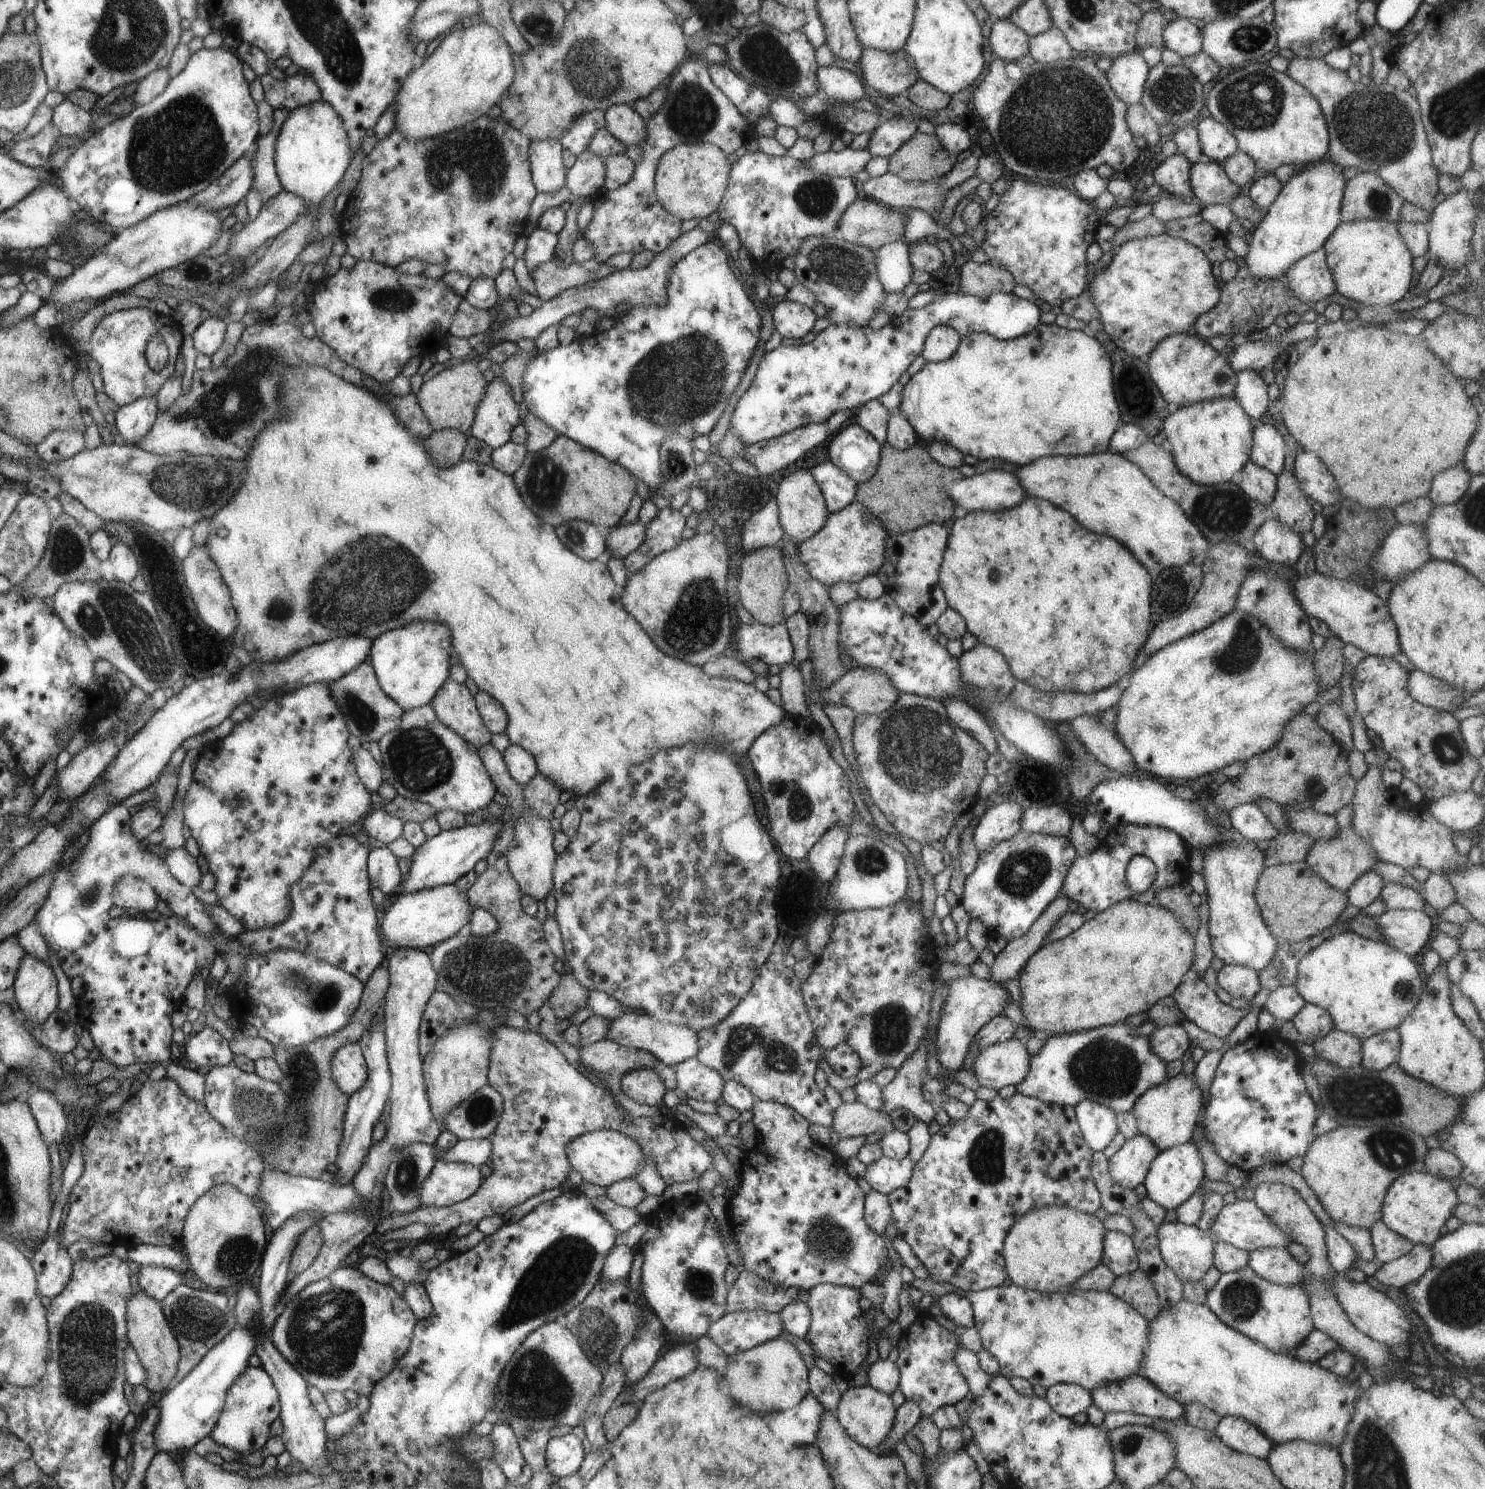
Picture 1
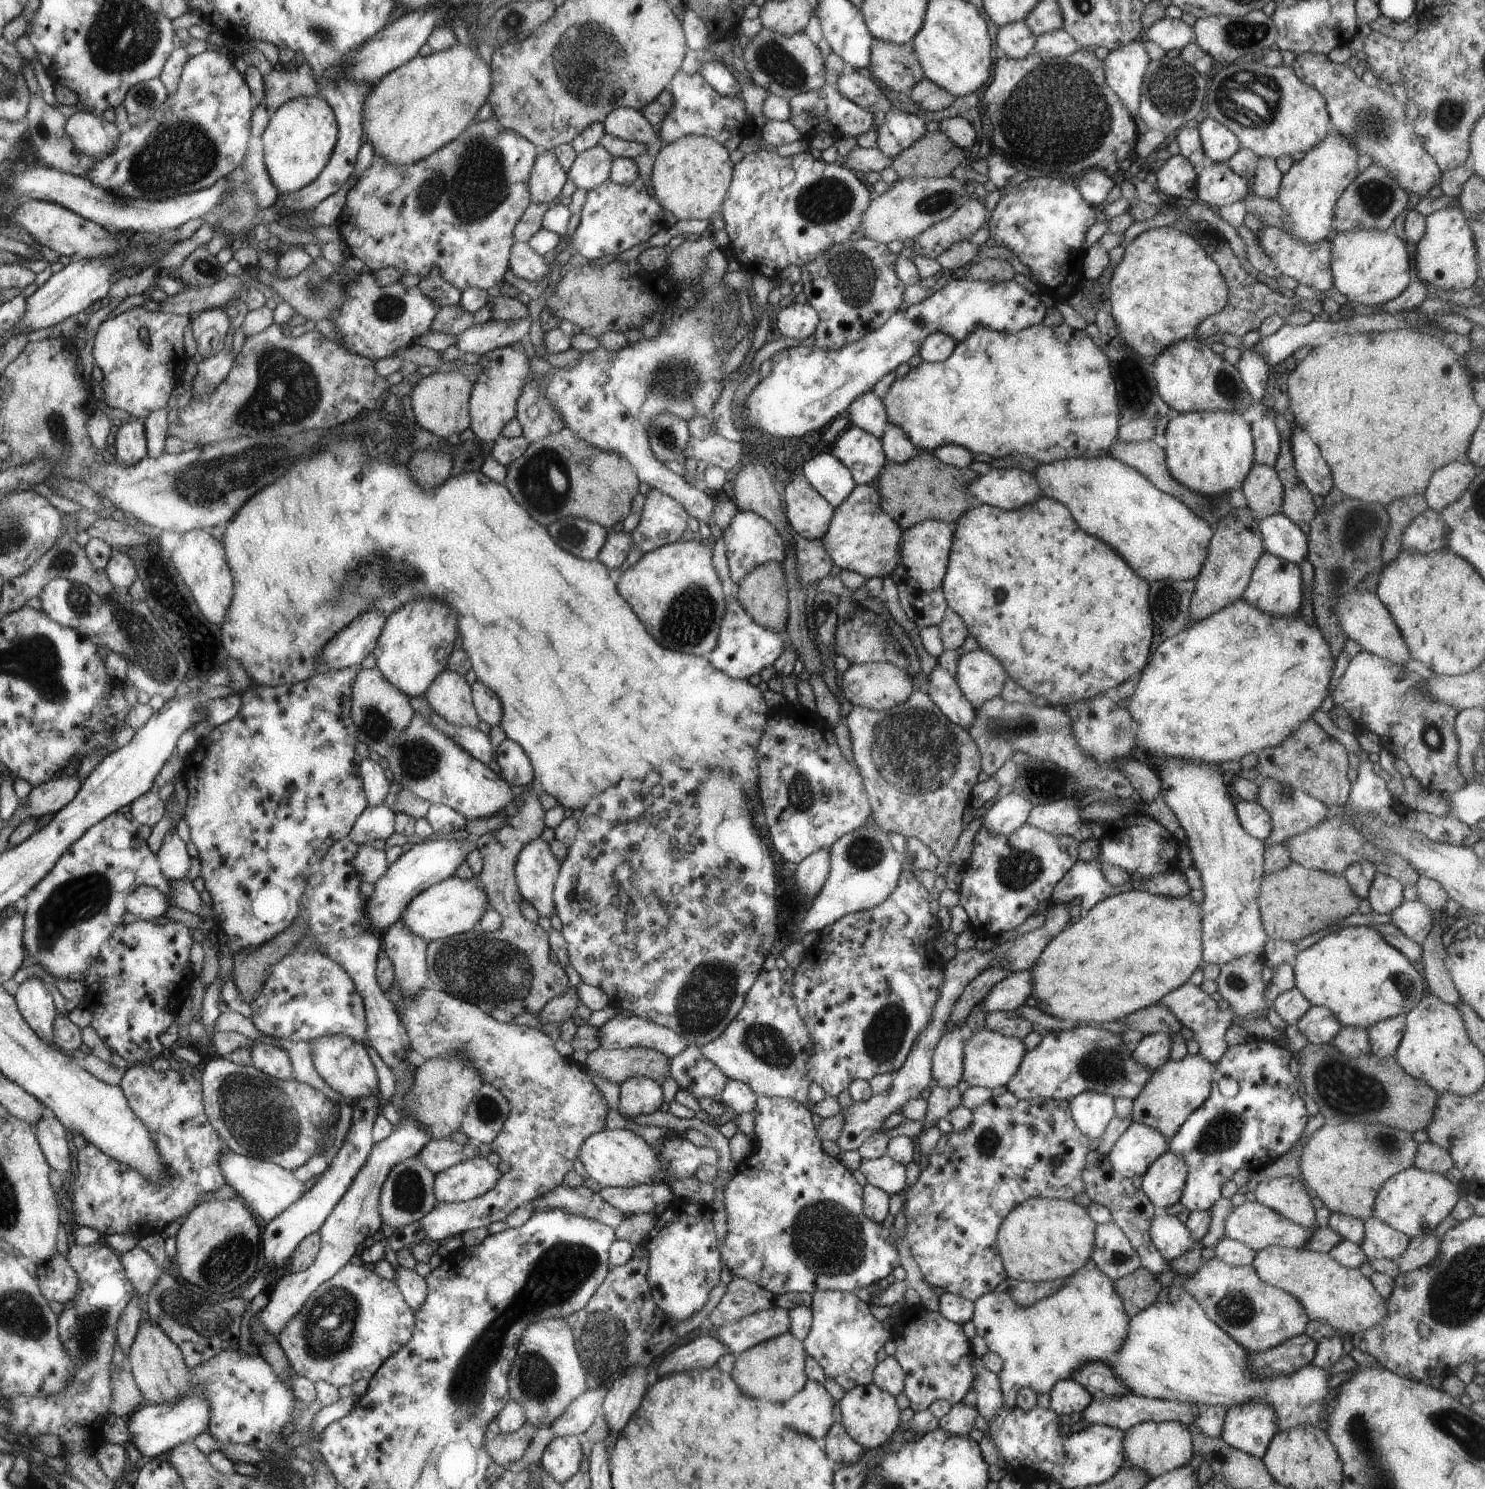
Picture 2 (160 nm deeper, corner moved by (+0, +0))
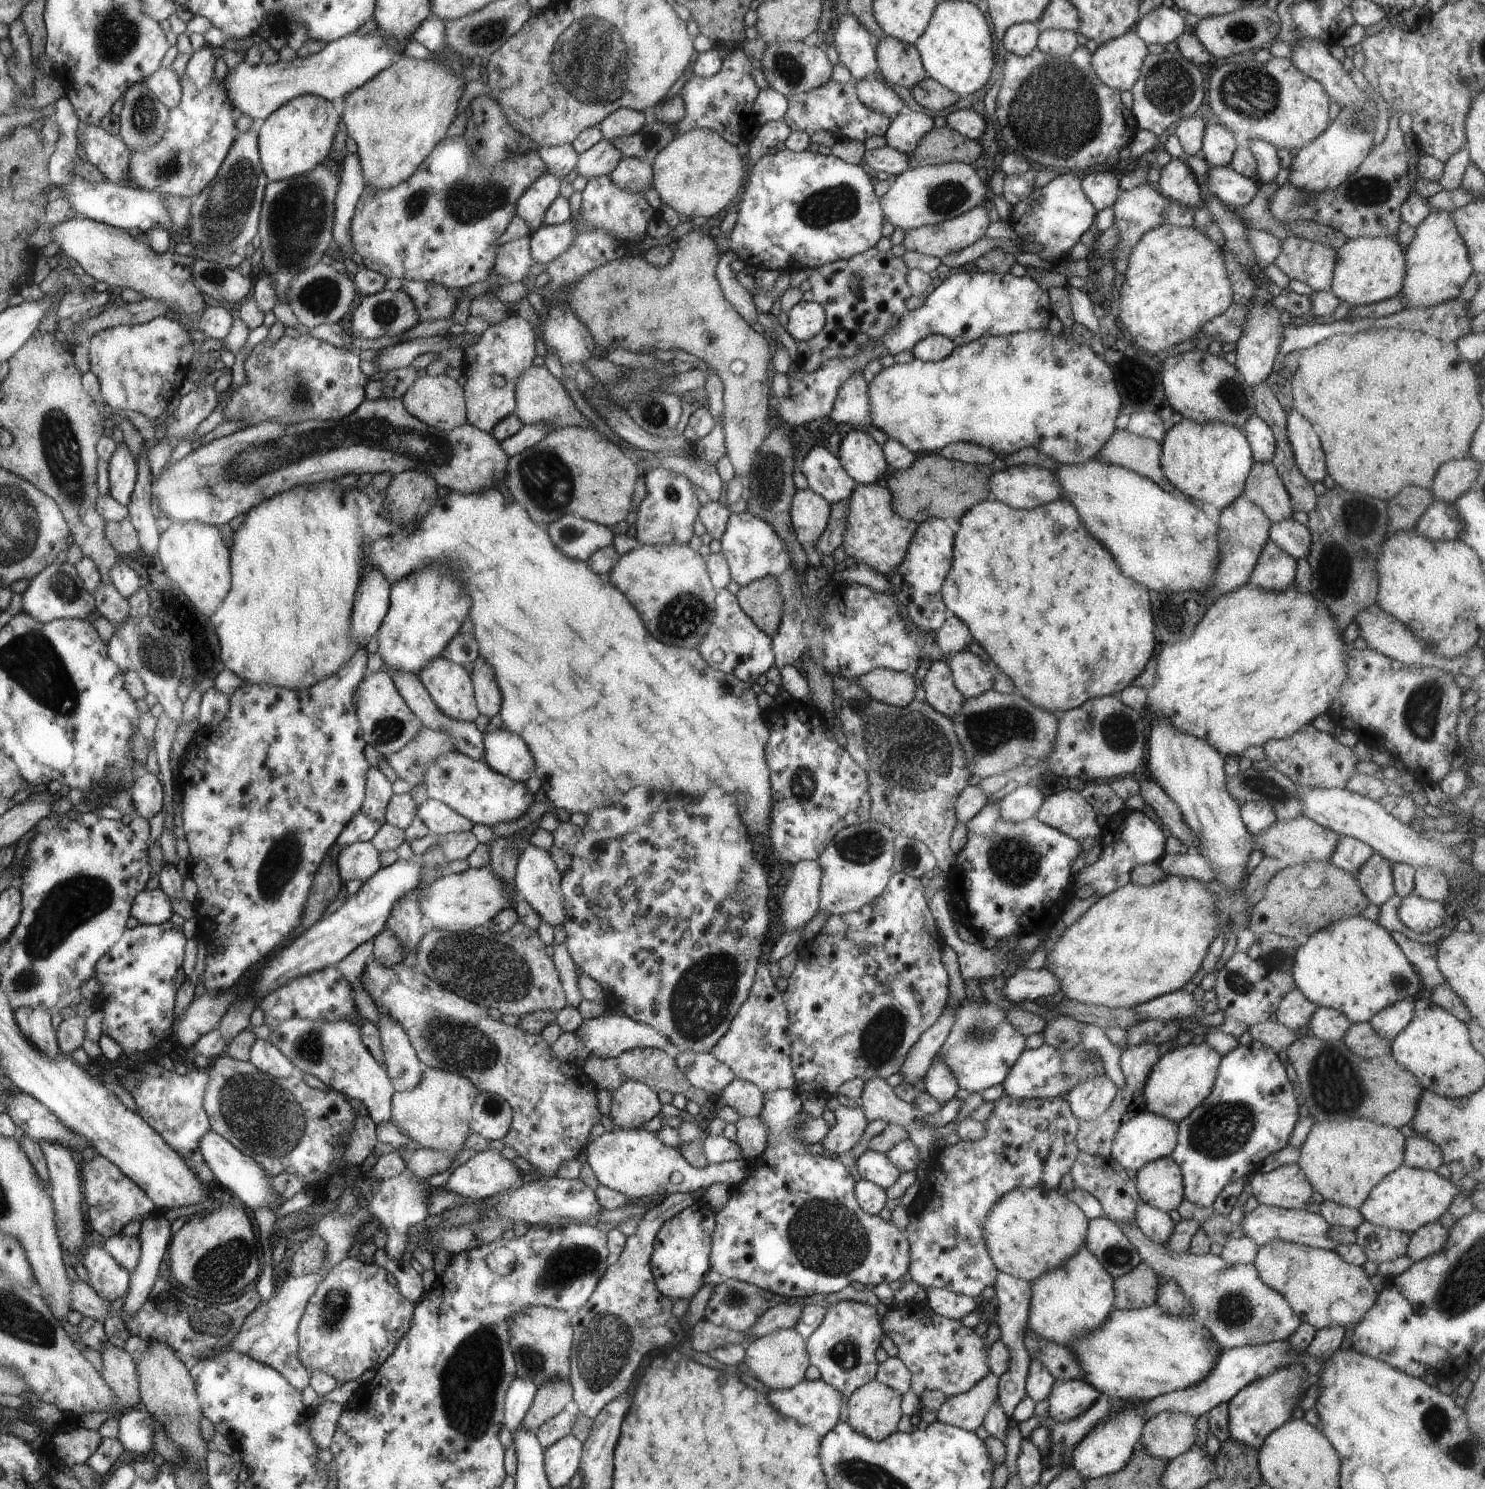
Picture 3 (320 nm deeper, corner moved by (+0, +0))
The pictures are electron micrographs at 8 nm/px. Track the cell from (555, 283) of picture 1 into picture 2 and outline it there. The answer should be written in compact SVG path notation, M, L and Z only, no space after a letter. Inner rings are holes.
M515 242L509 257L509 270L525 281L542 281L549 272L549 257L530 249L528 243Z

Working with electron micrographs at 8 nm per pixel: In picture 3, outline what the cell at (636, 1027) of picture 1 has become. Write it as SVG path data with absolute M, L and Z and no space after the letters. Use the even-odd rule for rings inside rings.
M611 1010L594 1019L584 1020L584 1024L577 1032L590 1055L600 1056L600 1058L615 1058L624 1052L647 1047L662 1049L674 1060L680 1054L680 1051L670 1042L670 1038L666 1038L664 1034L657 1032L648 1024L633 1020L632 1017L625 1016L617 1010Z

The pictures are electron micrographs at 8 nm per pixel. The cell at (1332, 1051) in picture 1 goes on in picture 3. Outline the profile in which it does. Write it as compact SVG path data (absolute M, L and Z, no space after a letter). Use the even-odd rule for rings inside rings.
M1369 1022L1353 1023L1342 1040L1345 1046L1360 1059L1391 1054L1392 1041L1378 1036Z

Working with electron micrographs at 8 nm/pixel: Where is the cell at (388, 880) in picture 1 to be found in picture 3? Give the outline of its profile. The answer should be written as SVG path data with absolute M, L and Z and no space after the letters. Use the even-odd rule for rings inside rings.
M371 841L350 844L338 854L337 868L344 883L352 880L364 883L381 870L381 854Z

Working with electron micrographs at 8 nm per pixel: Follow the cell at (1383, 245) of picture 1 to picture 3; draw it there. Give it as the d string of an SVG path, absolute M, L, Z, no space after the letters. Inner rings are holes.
M1359 237L1348 239L1342 248L1337 250L1338 260L1334 268L1331 292L1342 302L1351 304L1352 307L1373 304L1379 301L1389 300L1400 294L1404 276L1406 276L1405 247L1400 245L1397 237Z

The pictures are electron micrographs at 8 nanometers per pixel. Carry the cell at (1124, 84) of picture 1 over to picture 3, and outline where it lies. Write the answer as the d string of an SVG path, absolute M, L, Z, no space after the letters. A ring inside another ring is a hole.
M1128 30L1098 46L1092 54L1092 67L1105 86L1121 94L1132 90L1148 54L1146 42L1135 31Z

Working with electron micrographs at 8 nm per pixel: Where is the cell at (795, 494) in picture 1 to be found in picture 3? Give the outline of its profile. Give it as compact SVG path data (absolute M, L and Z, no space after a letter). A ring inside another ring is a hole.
M811 489L797 490L792 498L789 510L792 528L796 539L806 552L810 568L822 569L816 542L828 528L830 512L831 505Z

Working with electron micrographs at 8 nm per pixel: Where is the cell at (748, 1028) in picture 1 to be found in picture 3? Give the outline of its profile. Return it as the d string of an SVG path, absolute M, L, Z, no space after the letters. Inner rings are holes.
M768 962L759 964L748 999L740 1006L736 1017L731 1021L728 1032L722 1036L722 1039L711 1051L711 1054L717 1060L720 1060L722 1064L726 1064L732 1070L735 1078L754 1084L762 1093L780 1089L792 1091L796 1086L794 1068L792 1068L792 1060L790 1059L790 1048L792 1046L790 1046L790 1040L788 1040L790 1018L788 1018L788 1010L782 999L782 992L777 990L776 982L770 976L770 965Z

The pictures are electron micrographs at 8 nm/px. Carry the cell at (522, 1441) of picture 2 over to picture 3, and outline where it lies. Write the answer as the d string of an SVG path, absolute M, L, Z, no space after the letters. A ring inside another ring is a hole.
M562 1378L548 1380L546 1384L537 1388L537 1394L526 1417L522 1420L522 1426L528 1432L536 1434L542 1424L565 1410L566 1404L571 1400L573 1400L573 1392L570 1380L562 1380Z

